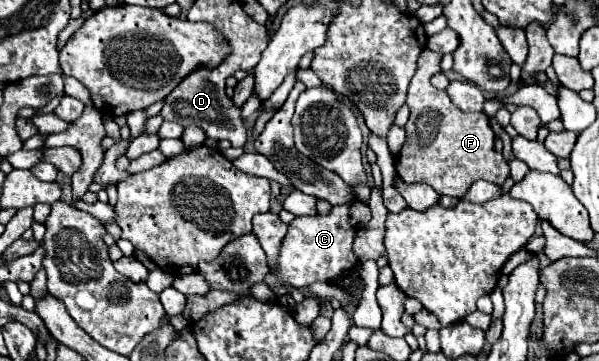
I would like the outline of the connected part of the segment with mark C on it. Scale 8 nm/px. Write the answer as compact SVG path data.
M351 204L333 208L329 216L311 216L311 218L295 218L289 224L289 232L283 240L279 270L275 270L277 278L285 286L305 288L313 282L333 282L345 270L357 266L357 258L353 254L353 238L355 228L349 224L349 208Z

